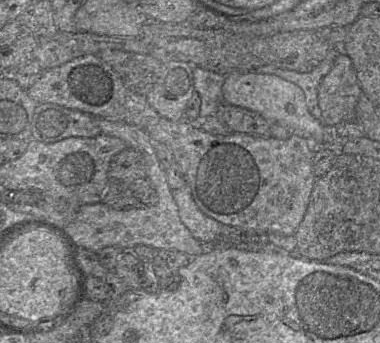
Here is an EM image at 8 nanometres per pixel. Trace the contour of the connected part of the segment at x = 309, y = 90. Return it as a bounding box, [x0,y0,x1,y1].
[255,46,342,121]

